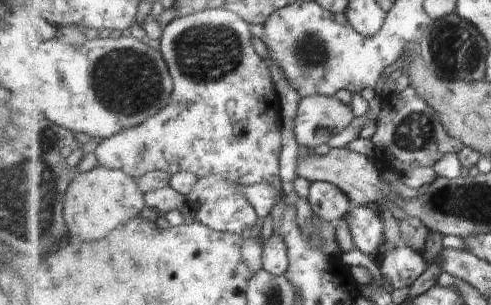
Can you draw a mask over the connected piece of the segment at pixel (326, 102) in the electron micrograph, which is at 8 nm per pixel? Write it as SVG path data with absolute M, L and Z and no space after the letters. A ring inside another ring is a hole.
M316 94L303 98L294 121L297 141L310 152L322 152L356 119L351 104L345 105L336 96Z

